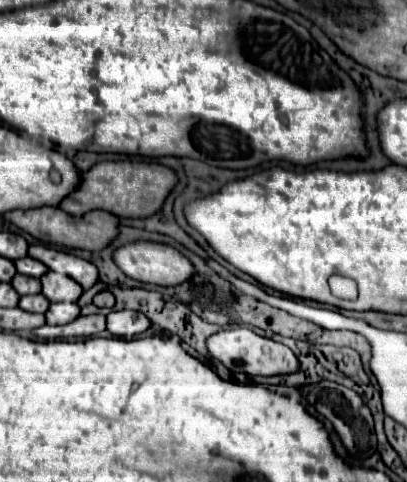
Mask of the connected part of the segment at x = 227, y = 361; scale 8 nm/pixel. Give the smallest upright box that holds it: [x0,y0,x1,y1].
[207,324,299,376]

